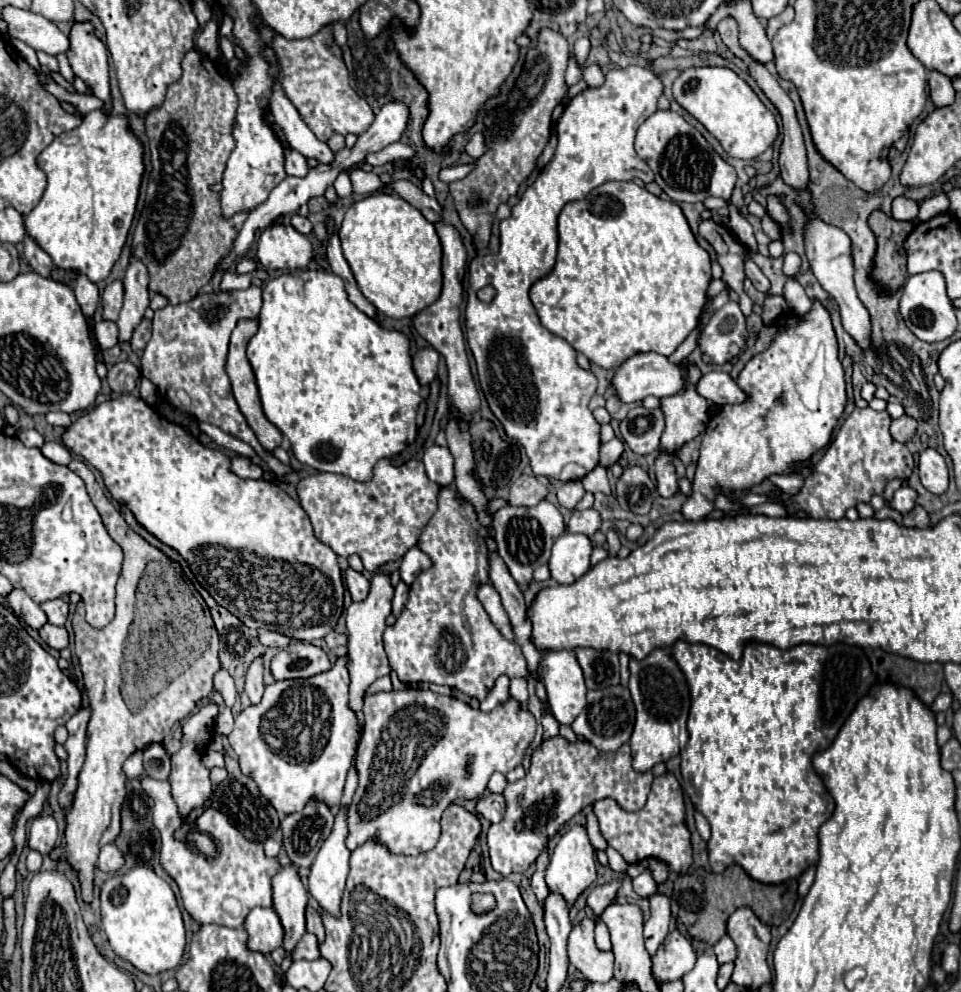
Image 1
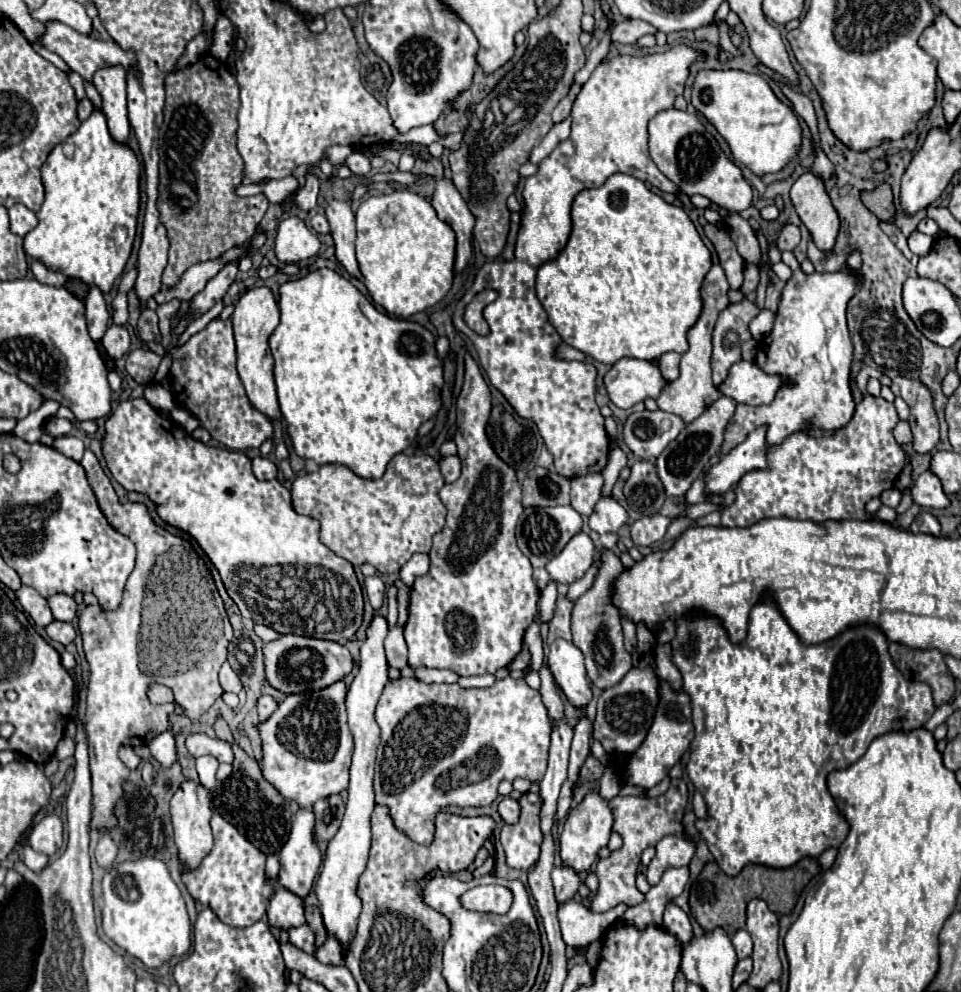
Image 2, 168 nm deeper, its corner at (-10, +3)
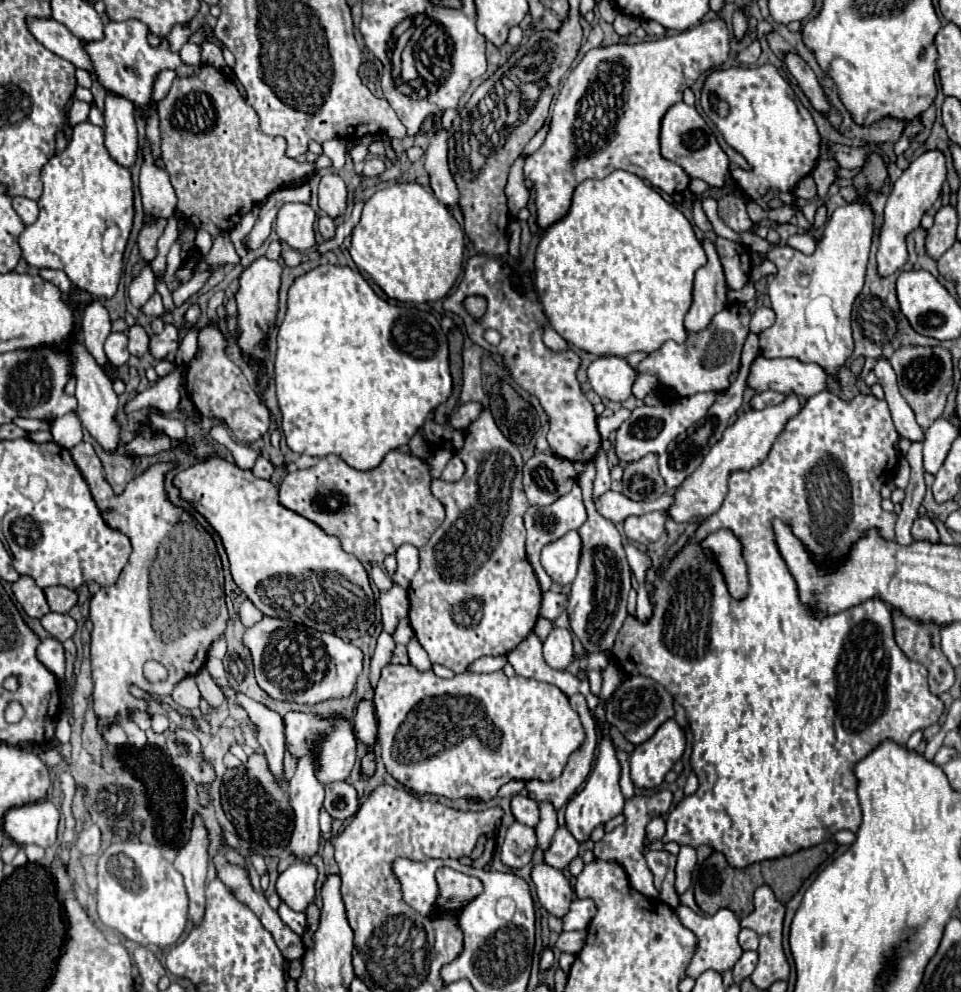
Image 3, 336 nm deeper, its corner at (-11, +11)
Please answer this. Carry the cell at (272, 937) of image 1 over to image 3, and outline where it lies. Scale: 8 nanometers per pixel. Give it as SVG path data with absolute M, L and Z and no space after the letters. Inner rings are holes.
M301 860L291 864L285 872L279 874L275 890L291 910L305 912L305 908L315 898L315 880L317 880L315 866L309 860Z

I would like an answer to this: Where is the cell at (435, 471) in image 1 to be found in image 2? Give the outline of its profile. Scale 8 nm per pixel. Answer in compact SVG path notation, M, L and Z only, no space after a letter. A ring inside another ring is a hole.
M448 456L440 460L440 470L446 482L454 482L460 478L460 458L458 456Z

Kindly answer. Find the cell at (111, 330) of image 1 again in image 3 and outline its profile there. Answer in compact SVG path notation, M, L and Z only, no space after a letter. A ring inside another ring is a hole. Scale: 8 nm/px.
M111 332L105 340L105 354L113 366L121 366L129 360L127 352L127 334L123 332Z

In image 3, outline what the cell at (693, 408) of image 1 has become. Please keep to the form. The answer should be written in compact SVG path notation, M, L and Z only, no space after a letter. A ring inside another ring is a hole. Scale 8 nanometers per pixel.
M703 240L703 248L707 252L707 264L695 274L693 288L693 304L685 316L685 328L689 332L701 332L709 326L713 316L727 306L727 282L723 274L723 266L715 252L715 244Z

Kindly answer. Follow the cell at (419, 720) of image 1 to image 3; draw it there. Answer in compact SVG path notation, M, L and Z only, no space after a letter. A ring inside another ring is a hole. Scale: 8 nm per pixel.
M389 664L381 670L381 678L379 684L375 688L375 710L377 710L377 720L379 720L379 744L381 744L381 760L385 764L385 770L403 786L407 786L409 790L417 792L417 794L439 794L451 800L457 798L465 798L465 796L473 796L479 798L483 802L489 802L497 796L497 790L509 782L509 780L541 780L541 782L549 782L557 776L561 776L567 758L573 750L577 750L585 738L579 714L569 706L567 696L553 684L547 682L539 682L533 678L523 678L523 676L505 676L503 670L499 672L491 672L491 674L473 674L473 672L463 672L463 674L455 674L451 680L447 678L439 678L435 676L431 670L429 672L419 672L415 670L411 664L403 666L403 664Z

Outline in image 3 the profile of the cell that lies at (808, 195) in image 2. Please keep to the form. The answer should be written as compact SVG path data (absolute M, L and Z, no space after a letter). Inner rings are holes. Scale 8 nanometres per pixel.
M807 174L805 178L801 178L801 182L797 182L797 186L795 186L795 196L801 196L801 198L811 198L813 194L817 194L817 190L815 190L815 180L813 180L813 176L811 174Z

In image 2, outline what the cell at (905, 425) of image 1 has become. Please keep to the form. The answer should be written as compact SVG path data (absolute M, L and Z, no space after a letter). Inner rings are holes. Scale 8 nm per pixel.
M900 422L896 428L894 428L894 436L900 444L908 444L912 440L912 432L910 432L910 426L908 422Z

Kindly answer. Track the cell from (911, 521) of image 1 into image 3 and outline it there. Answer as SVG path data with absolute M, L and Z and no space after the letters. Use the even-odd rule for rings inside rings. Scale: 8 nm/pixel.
M919 516L915 522L913 522L913 528L911 528L911 534L915 540L929 540L929 542L939 542L939 532L933 524L931 518L927 516Z

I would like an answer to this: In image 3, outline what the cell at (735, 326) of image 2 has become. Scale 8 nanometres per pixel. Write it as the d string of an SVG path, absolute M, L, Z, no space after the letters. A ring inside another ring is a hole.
M729 304L725 310L715 314L713 322L703 332L687 334L685 344L677 344L673 340L665 342L659 350L647 354L647 358L637 364L637 370L655 374L661 388L671 388L677 396L725 390L729 386L729 376L739 370L739 354L749 334L749 320L751 312L745 304Z

